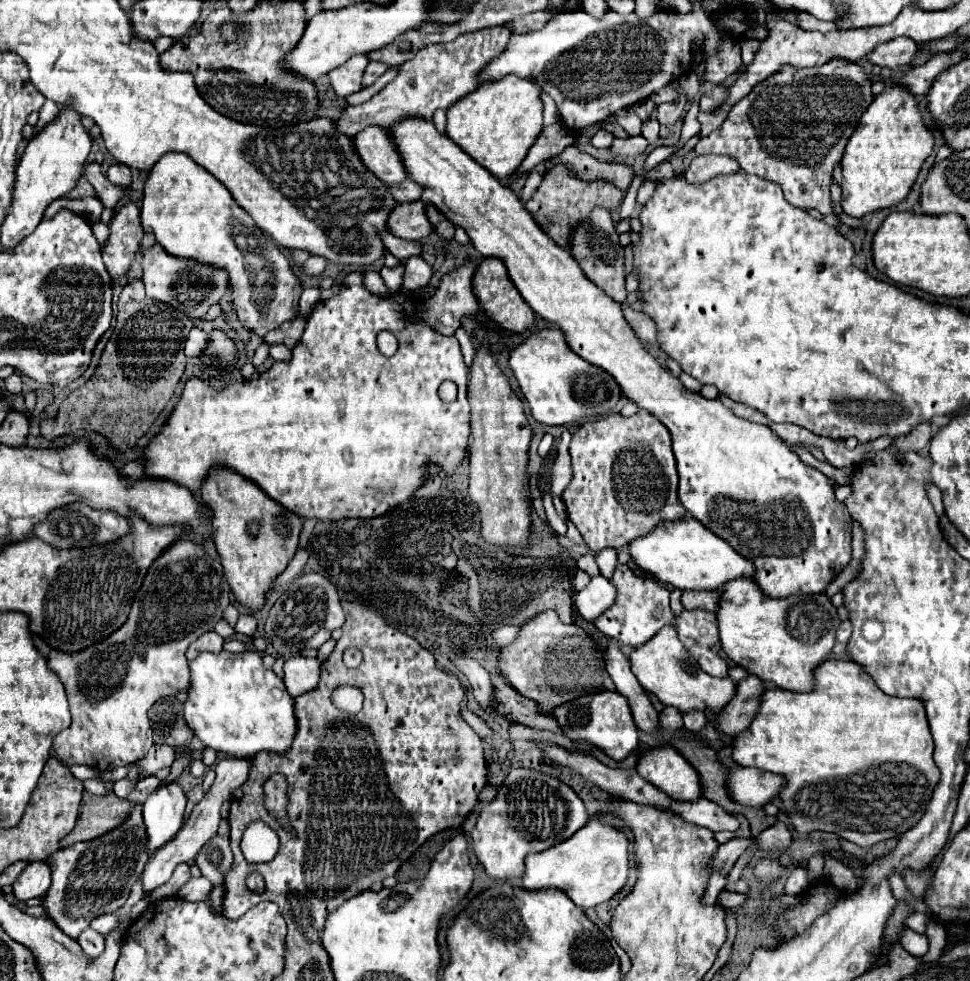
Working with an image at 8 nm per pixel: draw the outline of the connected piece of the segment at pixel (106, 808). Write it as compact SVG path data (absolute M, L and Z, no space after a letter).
M85 791L77 825L65 839L61 839L61 847L69 847L79 841L91 841L113 831L113 827L119 827L129 817L131 809L133 803L119 799L115 793L99 797Z

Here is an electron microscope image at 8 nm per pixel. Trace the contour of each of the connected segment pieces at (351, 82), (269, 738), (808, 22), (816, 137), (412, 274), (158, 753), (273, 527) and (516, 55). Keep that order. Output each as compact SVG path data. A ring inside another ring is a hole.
M355 55L341 67L329 71L329 83L339 97L347 97L355 91L361 91L361 77L369 59L365 55Z
M257 651L243 653L201 653L189 663L191 683L185 701L185 721L193 733L203 741L205 747L229 757L255 757L261 751L285 753L293 743L297 721L293 713L293 697L287 693L285 683L271 671L263 667L262 655Z
M799 12L797 15L797 25L801 29L805 29L805 31L821 31L821 33L835 31L835 23L833 21L819 21L817 17L805 12Z
M833 59L823 67L793 71L793 77L791 77L791 67L787 65L779 73L765 79L763 83L755 85L753 91L729 111L725 123L719 129L699 139L699 143L695 145L695 153L697 155L717 153L735 157L745 173L753 173L761 179L779 183L785 193L785 199L791 205L801 209L811 207L821 215L833 215L831 195L829 195L833 167L835 163L841 161L841 153L851 133L855 131L861 115L871 105L871 101L873 101L871 81L867 79L865 71L855 63Z
M409 257L405 261L405 277L403 277L403 287L409 291L415 291L419 287L425 287L431 279L433 271L431 267L421 259L421 257Z
M153 745L149 749L149 753L141 761L137 761L137 765L139 765L139 771L155 773L159 769L171 767L173 761L175 761L175 749L173 747L169 747L169 745Z
M223 467L203 483L201 499L211 511L213 543L235 599L251 611L263 609L277 575L287 569L297 551L303 519L269 499L255 483Z
M693 5L693 13L689 15L661 11L641 21L639 25L625 25L623 15L615 11L609 11L603 19L595 19L581 9L571 9L555 15L539 31L523 35L511 33L509 47L505 47L505 51L497 59L493 59L493 63L489 63L485 71L481 71L481 81L497 81L509 73L515 73L519 77L531 77L545 93L553 97L561 121L569 129L583 129L605 121L617 109L633 107L635 103L647 99L655 89L661 89L671 83L671 79L677 79L687 73L693 63L693 49L701 49L705 55L715 55L721 33L733 33L735 37L741 37L749 27L751 21L743 9L729 9L729 13L723 13L715 19L713 15L705 15L699 5Z

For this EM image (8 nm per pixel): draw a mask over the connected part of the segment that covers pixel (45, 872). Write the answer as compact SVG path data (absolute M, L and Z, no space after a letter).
M29 863L13 883L13 895L19 901L41 897L51 887L51 869L45 863Z

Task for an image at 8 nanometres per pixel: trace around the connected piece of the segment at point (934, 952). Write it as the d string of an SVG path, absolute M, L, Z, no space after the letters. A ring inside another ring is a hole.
M929 921L927 923L927 931L925 937L929 939L929 951L921 958L922 963L930 963L938 961L945 949L945 929L939 921Z

